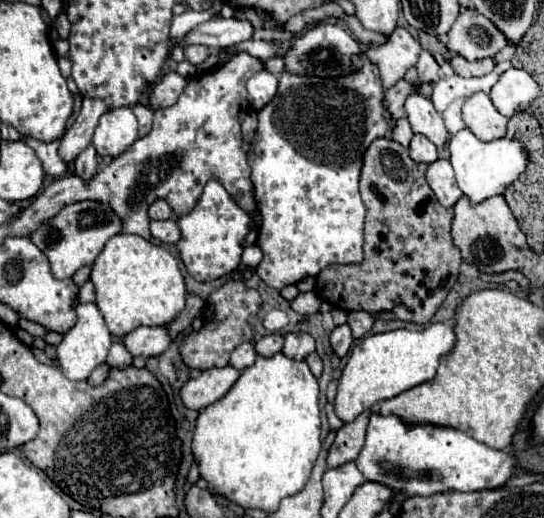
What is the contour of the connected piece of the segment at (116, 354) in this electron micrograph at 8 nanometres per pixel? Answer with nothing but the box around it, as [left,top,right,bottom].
[106,342,132,368]

